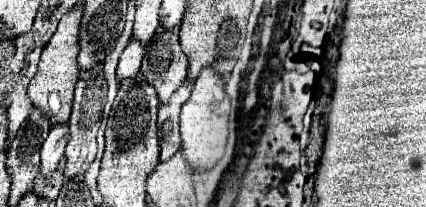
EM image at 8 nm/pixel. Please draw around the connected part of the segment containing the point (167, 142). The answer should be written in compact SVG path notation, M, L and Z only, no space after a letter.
M183 84L165 106L159 106L157 134L159 134L159 146L161 146L161 154L159 154L161 162L169 160L179 150L179 142L181 142L179 140L179 112L181 112L181 106L187 102L189 94L191 94L191 86Z

